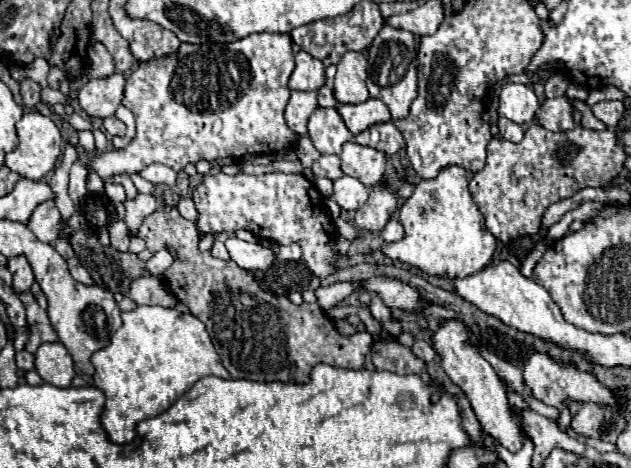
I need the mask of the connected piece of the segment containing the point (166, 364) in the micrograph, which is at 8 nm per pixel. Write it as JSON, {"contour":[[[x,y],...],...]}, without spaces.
{"contour":[[[138,306],[132,312],[122,312],[122,328],[112,336],[110,344],[92,356],[94,364],[94,386],[104,392],[106,404],[100,416],[102,428],[110,442],[114,444],[130,444],[136,440],[138,432],[136,426],[146,418],[156,418],[158,414],[166,412],[176,400],[180,400],[190,388],[206,378],[206,376],[218,376],[228,380],[230,374],[220,362],[220,356],[216,354],[216,348],[212,346],[212,340],[204,328],[204,324],[192,316],[182,314],[178,310],[164,310],[160,306]]]}

